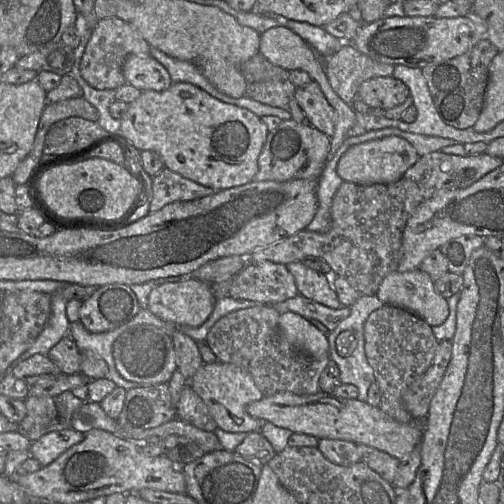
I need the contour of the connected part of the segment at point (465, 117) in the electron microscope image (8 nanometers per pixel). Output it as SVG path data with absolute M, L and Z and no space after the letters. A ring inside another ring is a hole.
M483 39L461 56L421 69L436 110L446 124L461 130L474 126L483 108L489 66L498 52L489 40Z

